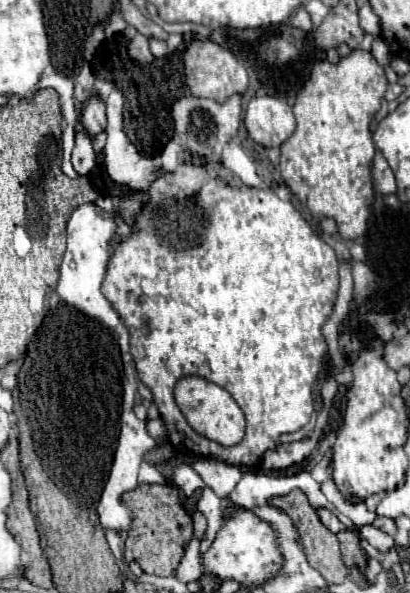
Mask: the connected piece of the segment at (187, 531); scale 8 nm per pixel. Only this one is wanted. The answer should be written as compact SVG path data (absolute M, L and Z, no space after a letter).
M139 484L133 492L125 494L125 502L133 510L131 532L125 540L125 558L135 558L145 574L175 576L185 548L193 540L193 520L185 512L177 488L169 484Z

